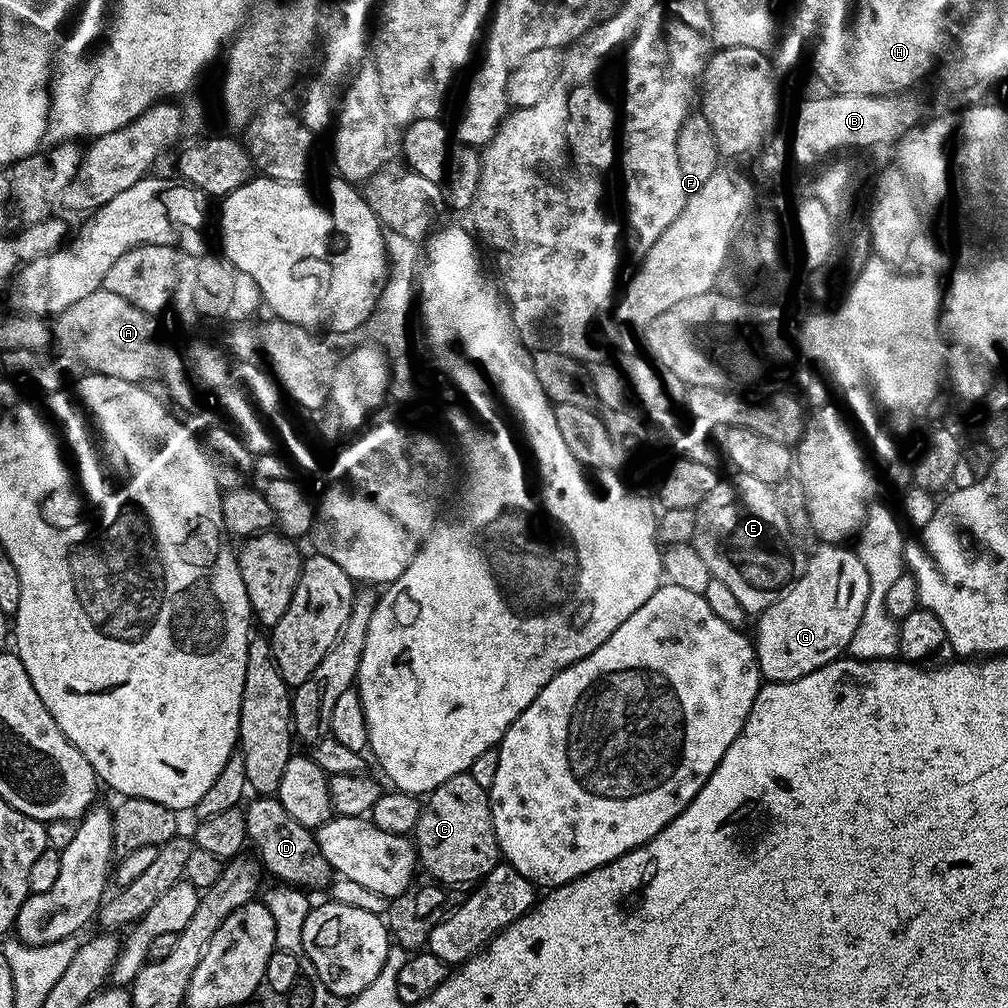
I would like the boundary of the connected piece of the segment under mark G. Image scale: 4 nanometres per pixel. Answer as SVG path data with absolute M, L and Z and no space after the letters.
M821 543L816 550L776 601L759 613L754 647L765 681L797 680L841 659L864 613L870 577L859 556L839 544Z

